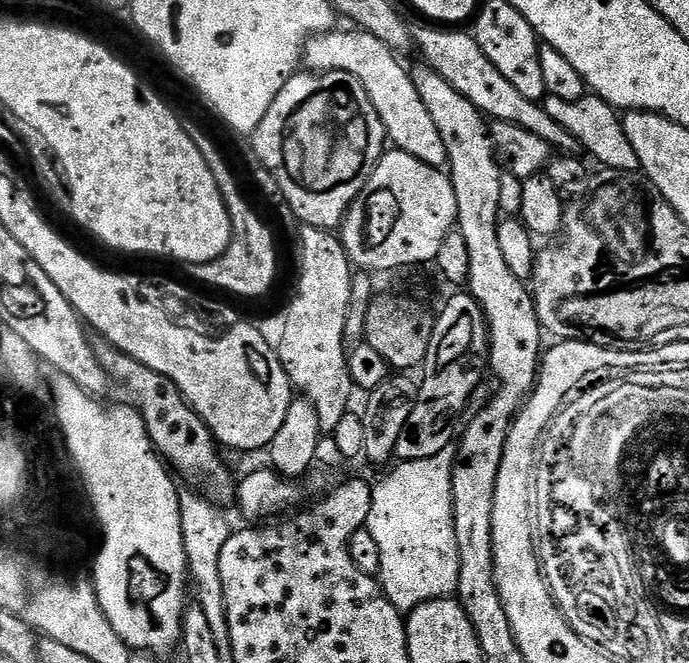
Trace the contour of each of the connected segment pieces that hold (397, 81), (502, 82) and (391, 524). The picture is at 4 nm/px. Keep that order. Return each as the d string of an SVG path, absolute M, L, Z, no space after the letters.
M363 30L352 32L322 32L312 37L304 45L302 64L309 72L348 72L362 82L370 102L374 102L374 110L384 123L384 130L389 141L392 140L397 149L432 168L443 169L448 163L448 151L438 134L438 126L430 116L430 110L420 101L418 90L412 81L411 71L400 65L400 60L393 49L388 48L374 34Z
M425 24L416 25L411 29L413 43L419 48L421 54L426 58L425 65L438 73L440 77L446 78L448 82L459 93L477 109L484 113L485 117L493 121L504 120L511 124L518 124L524 129L536 133L539 137L553 148L564 152L574 152L579 149L579 144L568 131L559 126L554 118L550 117L541 103L524 98L521 93L510 82L506 81L494 64L490 62L482 48L478 46L475 35L469 31L460 31L454 28L443 28Z
M443 448L438 454L421 460L405 460L385 480L375 481L372 505L366 527L378 542L382 566L378 577L386 598L401 614L430 600L451 597L458 586L458 542L454 538L452 509L452 466L456 463L456 448Z

